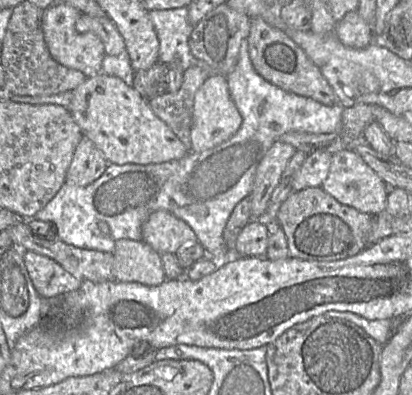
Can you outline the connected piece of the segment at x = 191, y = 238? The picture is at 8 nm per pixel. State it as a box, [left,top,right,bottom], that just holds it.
[142,210,197,254]

